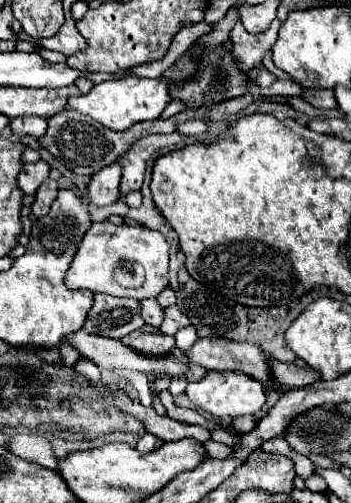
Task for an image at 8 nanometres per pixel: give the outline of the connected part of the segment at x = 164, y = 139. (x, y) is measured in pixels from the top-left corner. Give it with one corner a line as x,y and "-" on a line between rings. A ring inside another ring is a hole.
179,133
147,135
143,139
139,139
139,143
135,143
135,147
131,147
131,151
127,151
127,155
121,155
117,159
117,163
123,167
123,175
121,175
121,183
119,183
121,195
127,195
129,191
139,191
141,183
143,183
147,159
151,159
151,155
155,151
163,149
165,145
173,145
181,139
185,139
185,135
179,135

